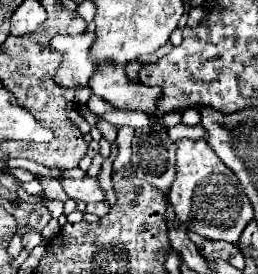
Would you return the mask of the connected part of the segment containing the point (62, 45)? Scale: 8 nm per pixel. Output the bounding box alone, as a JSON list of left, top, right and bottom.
[49,31,95,87]

